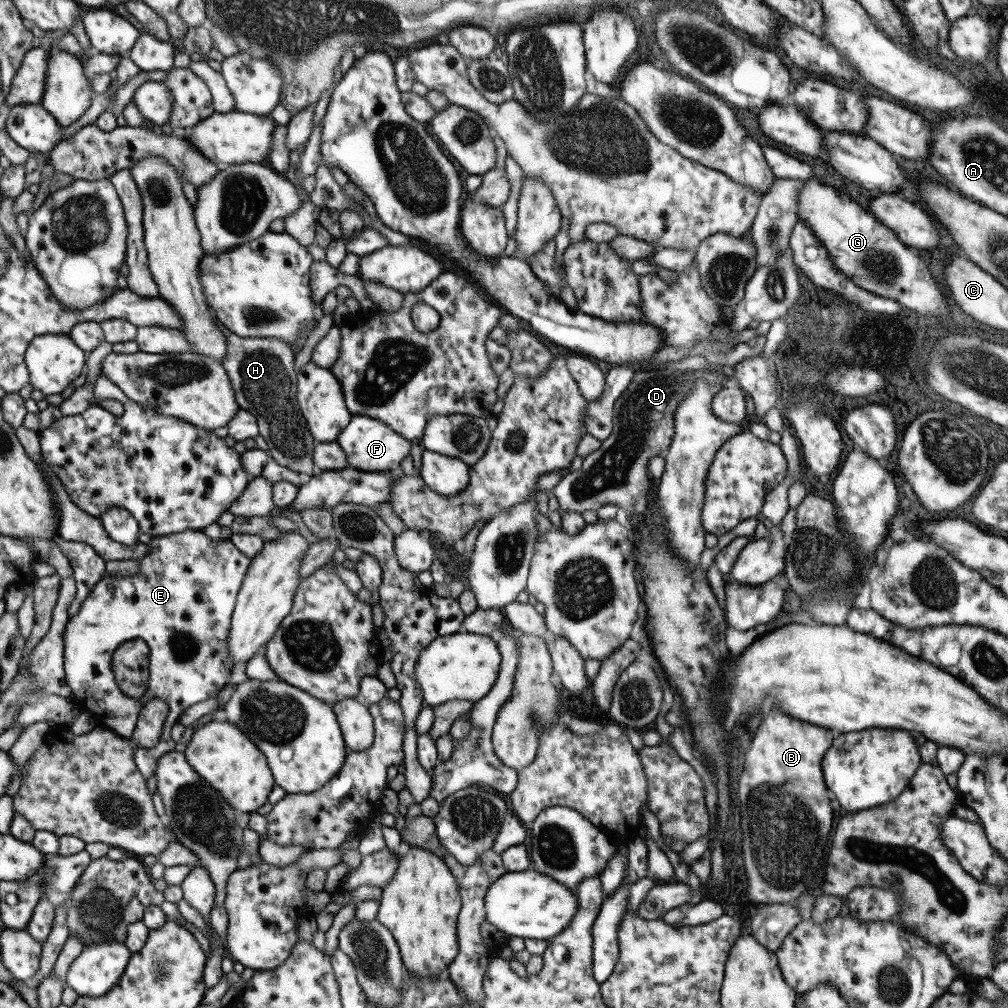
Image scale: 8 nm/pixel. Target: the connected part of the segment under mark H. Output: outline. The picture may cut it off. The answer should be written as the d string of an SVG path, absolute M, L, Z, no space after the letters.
M221 327L221 331L226 343L225 354L220 365L229 377L234 392L233 398L235 398L238 409L249 412L255 418L258 435L265 441L268 456L279 466L297 473L299 483L305 484L309 481L309 478L312 478L313 462L311 462L311 458L315 441L309 434L306 422L301 416L299 408L297 408L296 371L292 366L296 352L295 346L276 338L241 338L225 327Z

